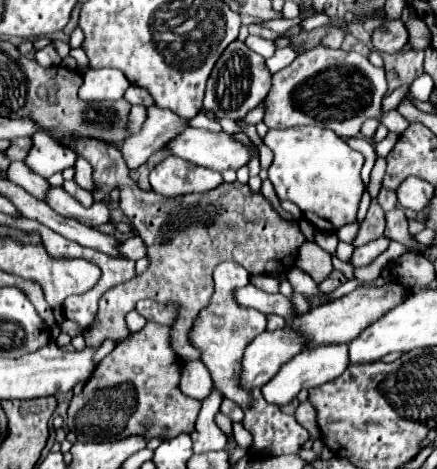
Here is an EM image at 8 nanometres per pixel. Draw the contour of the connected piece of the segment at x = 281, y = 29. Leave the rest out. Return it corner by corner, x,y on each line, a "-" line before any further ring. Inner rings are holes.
302,16
297,17
296,19
278,19
278,20
270,20
264,21
261,24
278,33
279,35
283,35
295,25
299,25
302,21

